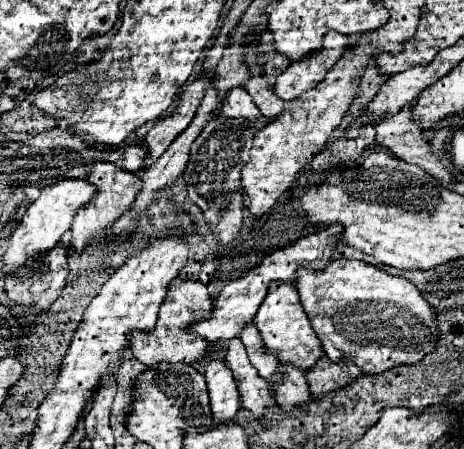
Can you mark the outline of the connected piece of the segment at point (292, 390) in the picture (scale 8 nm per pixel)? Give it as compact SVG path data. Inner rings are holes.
M285 368L287 372L287 380L283 384L273 384L273 388L277 390L275 392L275 398L277 398L277 404L291 412L293 408L297 406L305 406L309 400L311 400L311 394L309 394L309 384L307 384L307 378L305 378L305 372L301 368Z

